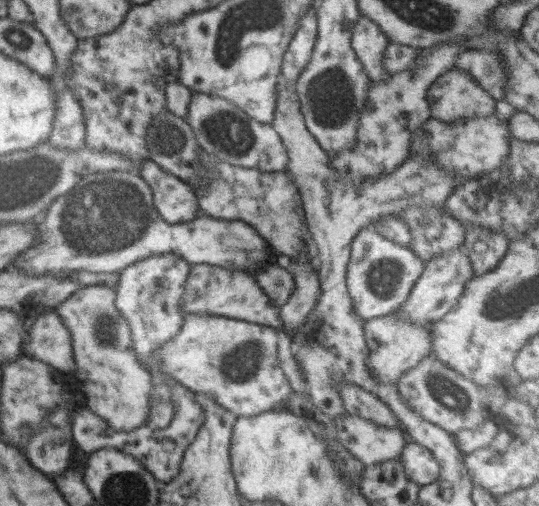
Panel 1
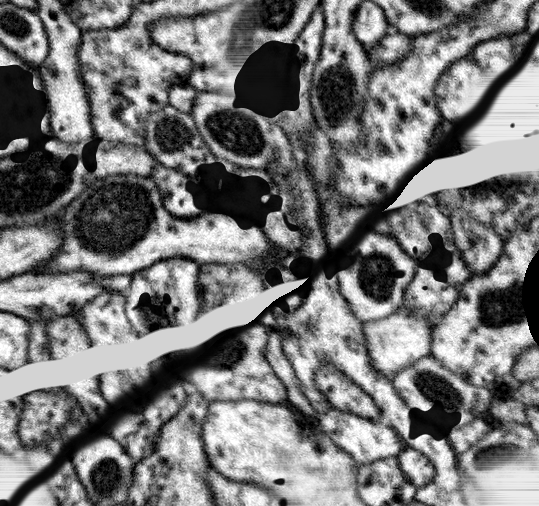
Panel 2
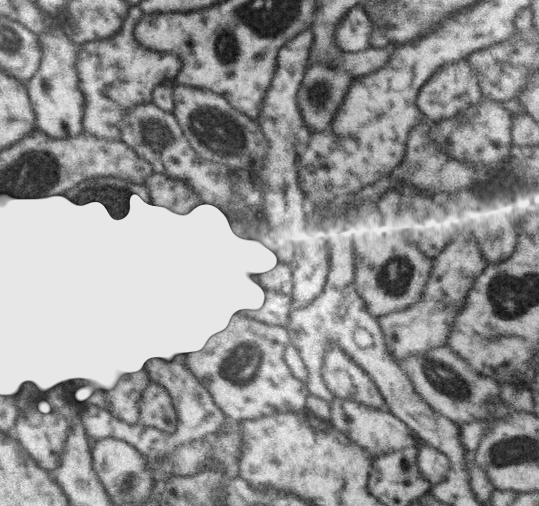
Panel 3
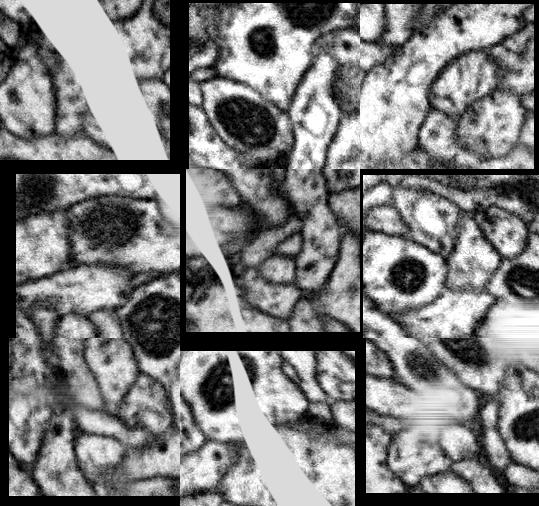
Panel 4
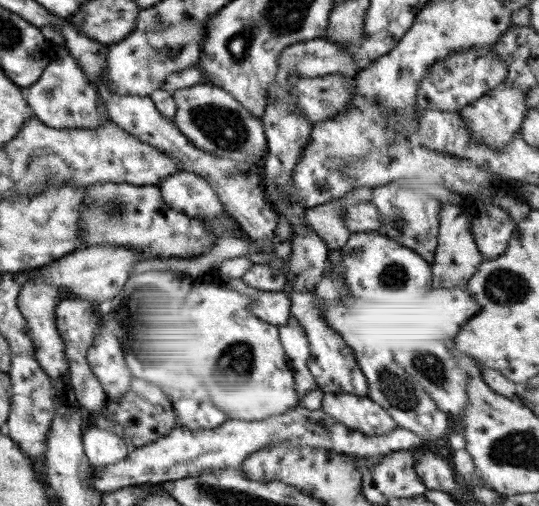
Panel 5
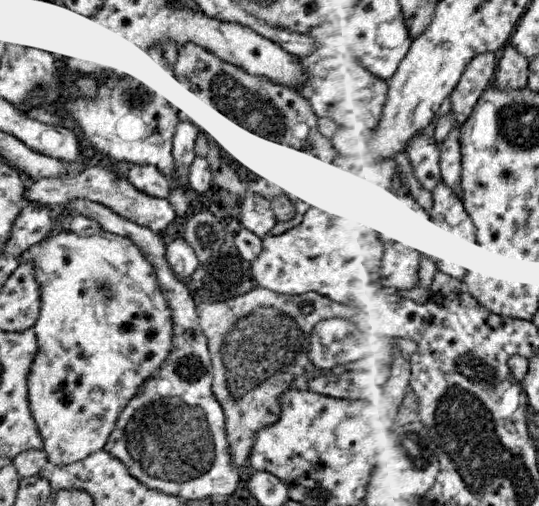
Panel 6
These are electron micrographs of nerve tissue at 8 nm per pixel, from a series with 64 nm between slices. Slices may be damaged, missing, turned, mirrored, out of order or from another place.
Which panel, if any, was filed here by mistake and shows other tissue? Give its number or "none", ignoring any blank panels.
6

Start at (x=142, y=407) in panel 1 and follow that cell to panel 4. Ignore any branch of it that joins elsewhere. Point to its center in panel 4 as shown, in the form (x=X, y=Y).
(x=104, y=350)

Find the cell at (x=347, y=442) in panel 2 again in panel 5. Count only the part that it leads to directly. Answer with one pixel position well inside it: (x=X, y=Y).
(x=356, y=413)

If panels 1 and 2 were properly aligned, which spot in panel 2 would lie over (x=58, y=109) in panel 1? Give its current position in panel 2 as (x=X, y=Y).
(x=60, y=104)

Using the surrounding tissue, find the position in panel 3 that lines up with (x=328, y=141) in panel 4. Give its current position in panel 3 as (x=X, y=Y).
(x=296, y=149)

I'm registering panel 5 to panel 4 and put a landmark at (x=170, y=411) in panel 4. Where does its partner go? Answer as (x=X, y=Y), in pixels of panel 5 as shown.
(x=171, y=416)

